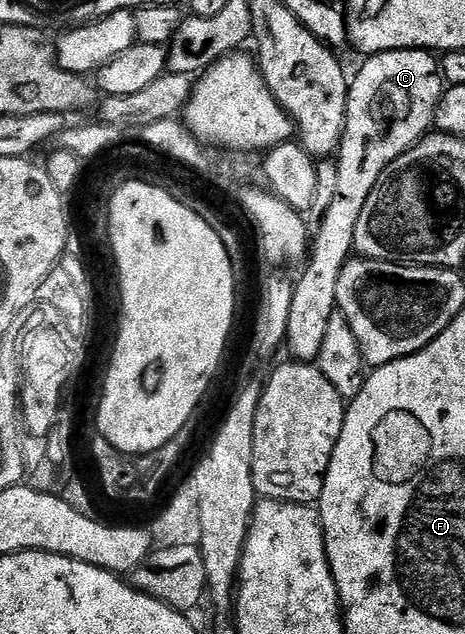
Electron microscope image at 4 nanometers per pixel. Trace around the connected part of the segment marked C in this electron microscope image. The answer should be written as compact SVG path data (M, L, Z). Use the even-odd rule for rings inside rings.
M404 48L398 52L380 52L377 56L368 57L365 65L349 81L349 97L347 98L347 114L345 129L341 139L341 147L335 153L338 166L336 175L336 193L322 218L319 232L312 237L311 251L308 253L309 265L301 277L296 277L291 298L291 318L287 318L287 334L285 344L294 361L316 361L319 350L323 350L323 338L327 334L327 326L335 315L337 308L337 283L346 260L354 255L355 222L359 222L359 214L363 214L363 205L367 203L367 194L375 190L375 182L379 182L379 174L387 170L395 158L407 154L434 127L437 119L437 107L443 91L443 73L439 60L432 51L419 48Z

